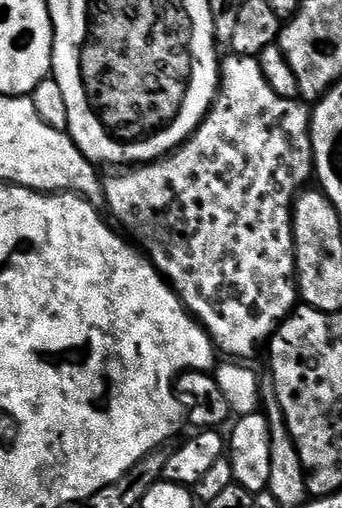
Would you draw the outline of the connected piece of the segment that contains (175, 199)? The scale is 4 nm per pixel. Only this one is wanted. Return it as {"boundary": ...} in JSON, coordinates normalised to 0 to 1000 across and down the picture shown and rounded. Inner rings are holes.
{"boundary":[[[661,106],[643,118],[646,169],[635,173],[635,195],[620,215],[599,224],[599,236],[570,254],[570,262],[544,280],[532,281],[515,297],[480,305],[474,313],[453,313],[442,321],[404,321],[368,327],[363,333],[333,335],[330,344],[307,344],[307,407],[316,421],[342,429],[339,445],[453,522],[453,530],[488,555],[506,563],[506,575],[535,593],[535,600],[620,671],[626,685],[646,691],[649,701],[678,703],[693,711],[728,711],[728,705],[751,689],[772,685],[787,669],[810,654],[810,642],[842,628],[860,604],[874,596],[868,571],[868,516],[863,514],[863,467],[857,465],[857,402],[871,384],[895,374],[901,352],[912,354],[921,344],[915,325],[915,272],[904,260],[909,219],[877,193],[842,195],[816,191],[792,167],[781,167],[781,152],[769,152],[760,114],[737,108]]]}

